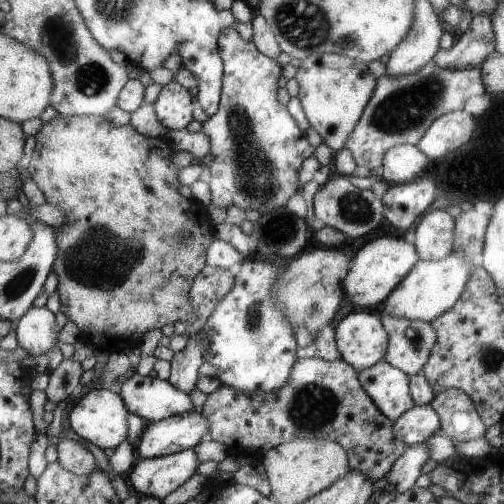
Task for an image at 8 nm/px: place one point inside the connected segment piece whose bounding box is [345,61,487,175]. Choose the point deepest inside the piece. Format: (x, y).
(402, 109)

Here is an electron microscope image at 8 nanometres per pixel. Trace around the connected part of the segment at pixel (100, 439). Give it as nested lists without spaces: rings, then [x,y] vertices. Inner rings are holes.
[[[109,388],[91,390],[89,394],[82,396],[70,411],[70,426],[72,430],[83,440],[91,442],[102,450],[113,448],[114,450],[125,442],[129,434],[128,406],[120,393],[113,392]]]

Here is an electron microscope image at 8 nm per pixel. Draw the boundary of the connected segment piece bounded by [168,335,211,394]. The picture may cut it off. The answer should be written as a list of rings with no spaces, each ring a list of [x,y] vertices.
[[[193,335],[187,339],[187,344],[182,351],[175,353],[171,361],[171,373],[168,381],[181,392],[190,392],[195,389],[198,382],[199,368],[205,364],[203,354],[207,352],[211,340]]]

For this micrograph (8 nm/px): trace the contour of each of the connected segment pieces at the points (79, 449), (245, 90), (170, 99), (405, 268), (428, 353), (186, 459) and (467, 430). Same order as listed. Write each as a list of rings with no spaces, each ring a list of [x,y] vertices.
[[[62,435],[59,438],[59,442],[56,444],[57,460],[65,467],[65,470],[87,476],[98,469],[97,458],[83,444]]]
[[[235,28],[225,29],[220,38],[221,58],[224,58],[224,84],[222,100],[217,114],[208,117],[201,132],[210,140],[211,165],[208,167],[208,182],[212,193],[211,202],[223,210],[227,206],[238,206],[243,210],[254,209],[260,215],[283,208],[301,190],[300,171],[303,162],[313,156],[315,147],[277,98],[281,64],[269,55],[263,54],[256,42],[244,39]]]
[[[177,81],[163,86],[161,95],[155,102],[158,118],[170,130],[183,130],[193,122],[193,110],[197,107],[191,92]]]
[[[377,237],[373,240],[368,240],[353,255],[347,267],[347,274],[343,284],[344,297],[354,309],[379,309],[388,300],[393,290],[396,290],[397,286],[400,286],[401,282],[405,281],[413,266],[416,266],[417,262],[422,260],[411,237]]]
[[[389,314],[381,315],[390,339],[387,362],[409,376],[424,371],[437,345],[434,324]]]
[[[195,448],[157,458],[139,459],[128,476],[128,485],[138,496],[165,500],[198,473],[200,464]]]
[[[461,389],[443,390],[430,406],[439,414],[442,434],[455,442],[476,440],[488,432],[475,402]]]

